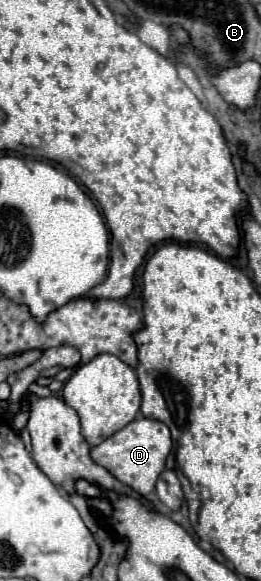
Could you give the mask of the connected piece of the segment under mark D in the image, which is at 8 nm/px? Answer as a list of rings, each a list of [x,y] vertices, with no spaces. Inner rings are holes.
[[[138,417],[130,425],[126,425],[118,433],[114,433],[112,437],[108,437],[100,445],[96,445],[90,455],[98,465],[106,467],[120,483],[134,489],[138,495],[146,497],[154,491],[156,481],[158,481],[160,473],[164,471],[170,451],[172,451],[170,429],[162,421]]]

